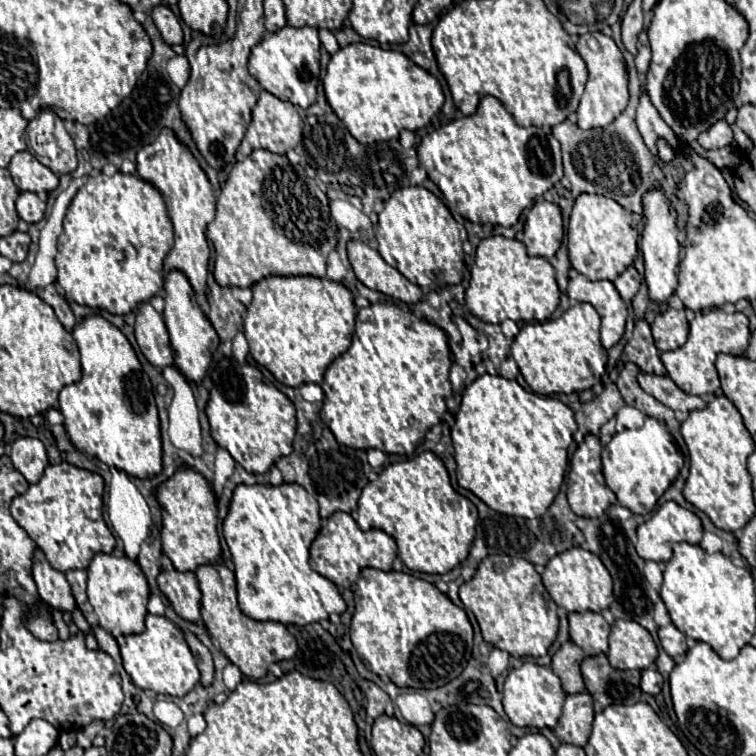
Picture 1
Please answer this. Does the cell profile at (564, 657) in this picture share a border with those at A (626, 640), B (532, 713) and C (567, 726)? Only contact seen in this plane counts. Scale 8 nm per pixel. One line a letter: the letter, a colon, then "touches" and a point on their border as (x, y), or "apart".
A: apart
B: touches (558, 678)
C: touches (575, 692)

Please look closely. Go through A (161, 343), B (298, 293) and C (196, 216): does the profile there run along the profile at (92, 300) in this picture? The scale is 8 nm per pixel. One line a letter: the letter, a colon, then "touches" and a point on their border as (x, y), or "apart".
A: touches (140, 303)
B: apart
C: touches (166, 210)

